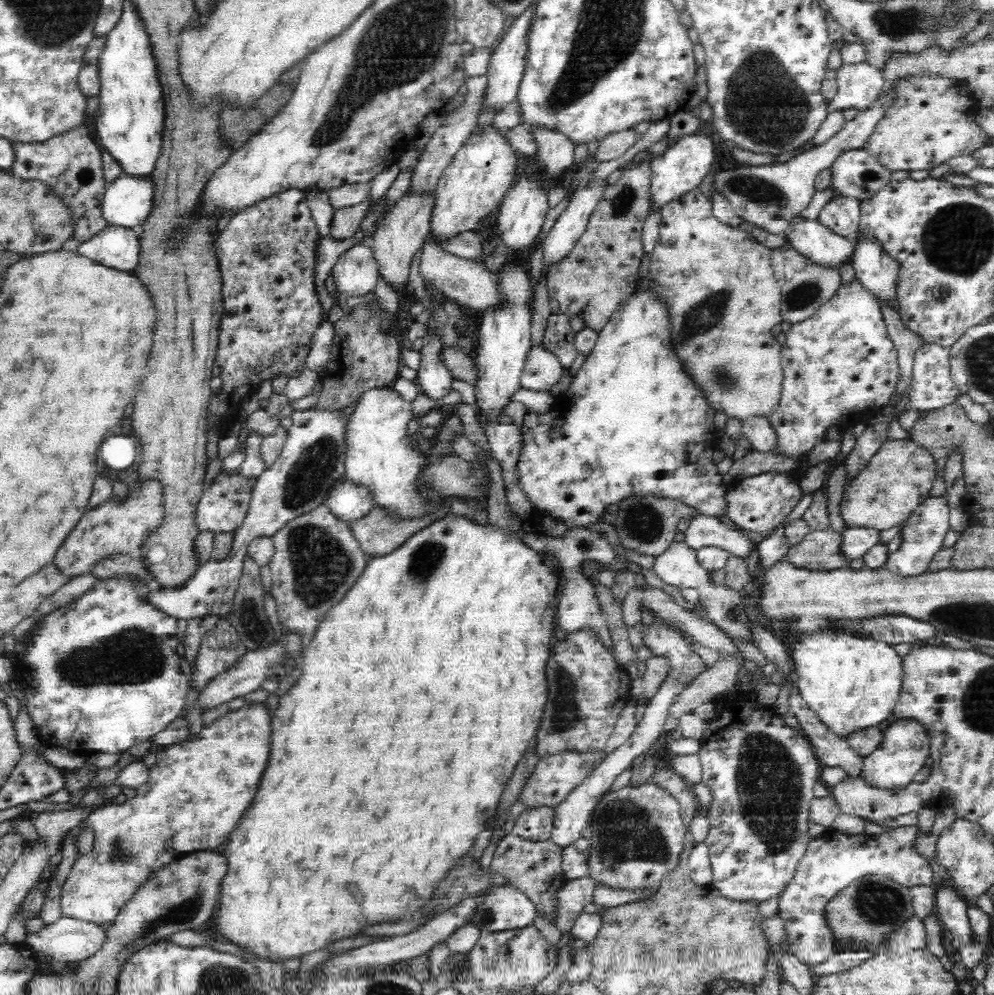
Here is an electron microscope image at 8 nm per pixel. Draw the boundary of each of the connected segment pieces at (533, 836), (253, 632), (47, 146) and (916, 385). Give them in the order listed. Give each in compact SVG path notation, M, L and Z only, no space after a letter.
M547 807L524 810L514 822L512 834L534 842L551 840L554 816L555 812Z
M247 553L229 621L238 631L248 651L270 648L279 640L264 611L264 586L260 581L260 566Z
M85 125L78 126L66 134L60 134L41 143L20 144L12 142L16 149L16 162L11 170L14 175L27 181L40 179L60 196L75 214L76 231L74 239L83 243L106 228L102 218L102 200L107 184L103 179L101 151L90 137Z
M922 343L915 350L910 384L910 406L918 410L938 410L962 396L952 379L949 349L934 343Z

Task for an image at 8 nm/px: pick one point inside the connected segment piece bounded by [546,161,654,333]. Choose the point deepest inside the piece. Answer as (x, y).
(602, 268)

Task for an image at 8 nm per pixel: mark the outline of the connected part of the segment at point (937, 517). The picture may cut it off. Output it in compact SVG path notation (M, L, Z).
M945 496L926 497L904 522L899 533L902 536L899 549L889 555L883 568L902 578L924 573L934 554L942 549L943 539L949 530L949 508Z

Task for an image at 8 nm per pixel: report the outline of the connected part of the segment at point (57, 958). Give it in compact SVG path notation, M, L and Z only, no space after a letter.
M61 916L50 924L44 924L38 932L27 932L21 945L26 946L32 953L36 953L51 962L75 964L82 959L94 956L103 940L104 931L100 925Z

